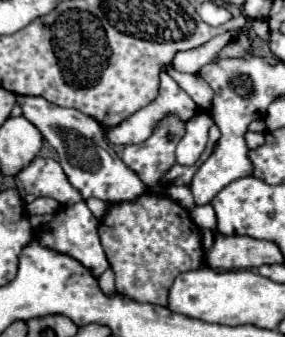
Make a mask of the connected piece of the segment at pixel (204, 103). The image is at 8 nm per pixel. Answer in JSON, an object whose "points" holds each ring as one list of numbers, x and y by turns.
{"points":[[166,65,164,69,166,69,166,73,194,99,194,103,198,105,198,109,202,109,202,111,208,111,208,109,210,109,214,91,210,91,210,85,208,85,200,75,178,73,176,69,172,69,172,65]]}

